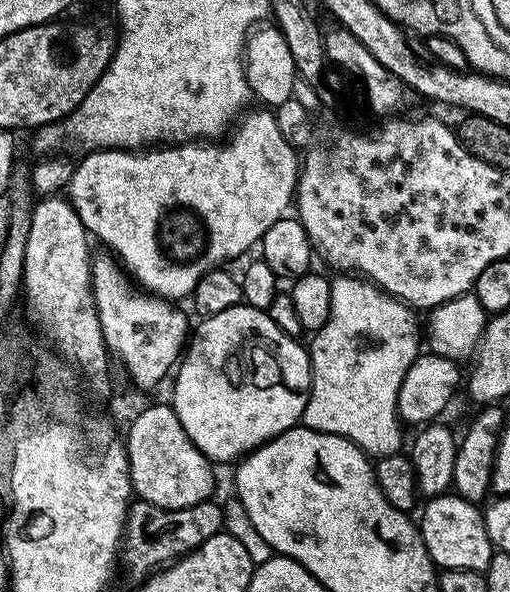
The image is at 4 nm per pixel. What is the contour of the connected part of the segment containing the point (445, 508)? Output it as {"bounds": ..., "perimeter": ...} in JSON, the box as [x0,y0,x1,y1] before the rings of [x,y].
{"bounds":[417,494,493,573],"perimeter":[[[454,494],[432,496],[424,504],[427,505],[423,508],[423,517],[418,517],[417,527],[434,564],[440,569],[486,573],[493,545],[485,530],[480,505],[470,504]]]}

